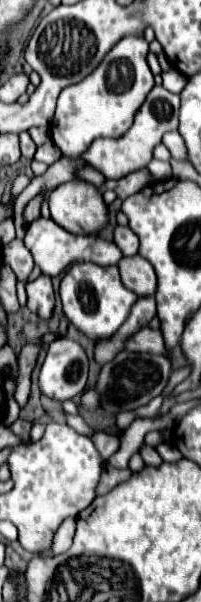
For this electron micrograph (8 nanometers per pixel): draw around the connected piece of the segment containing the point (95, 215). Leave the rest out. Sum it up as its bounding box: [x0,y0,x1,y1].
[48,180,108,234]

